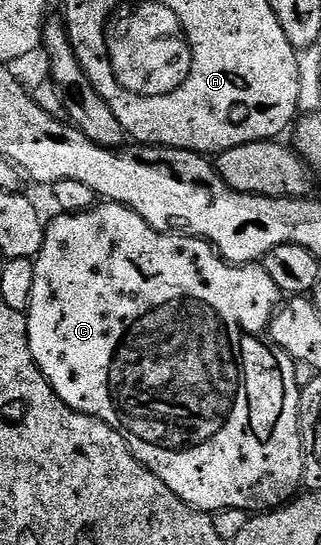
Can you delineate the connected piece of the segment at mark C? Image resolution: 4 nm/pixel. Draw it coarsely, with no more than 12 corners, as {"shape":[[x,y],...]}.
{"shape":[[100,201],[28,344],[196,511],[304,482],[262,265]]}

